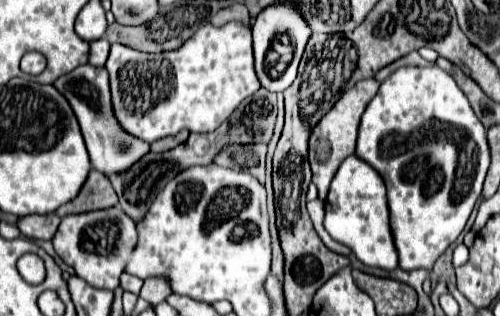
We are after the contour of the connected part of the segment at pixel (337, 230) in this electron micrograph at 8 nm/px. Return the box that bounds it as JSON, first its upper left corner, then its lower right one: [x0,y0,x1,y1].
[325,156,399,270]

